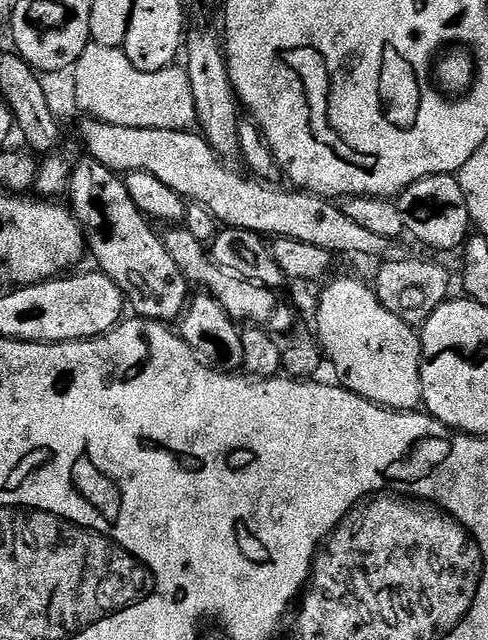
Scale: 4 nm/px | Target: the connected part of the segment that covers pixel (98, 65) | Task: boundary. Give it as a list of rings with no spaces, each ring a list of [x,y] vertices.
[[[91,42],[74,68],[76,99],[85,116],[110,125],[155,131],[186,131],[197,122],[196,105],[187,70],[176,70],[142,73],[130,65],[130,57],[126,57],[123,49],[106,49],[106,45]]]

